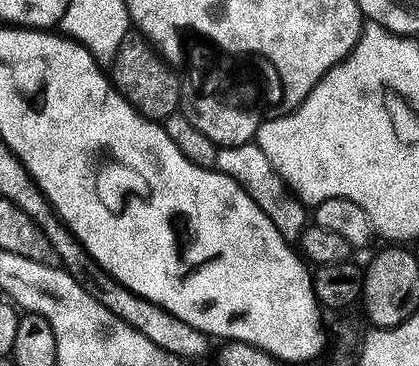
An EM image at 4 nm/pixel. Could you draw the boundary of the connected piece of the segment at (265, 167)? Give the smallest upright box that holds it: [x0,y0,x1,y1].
[217,145,309,244]

